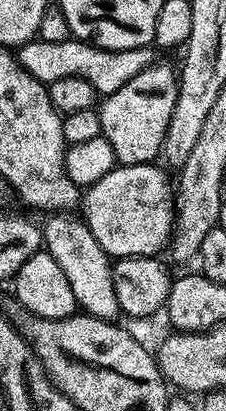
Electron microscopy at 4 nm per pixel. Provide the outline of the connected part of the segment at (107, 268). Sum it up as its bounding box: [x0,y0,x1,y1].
[41,213,120,320]

